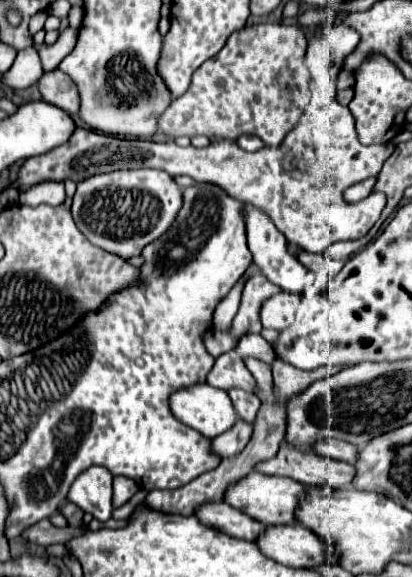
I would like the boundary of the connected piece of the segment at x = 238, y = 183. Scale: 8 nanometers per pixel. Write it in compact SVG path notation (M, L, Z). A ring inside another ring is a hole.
M329 96L317 106L307 108L299 124L283 138L277 150L261 148L257 152L245 152L229 140L209 144L207 148L181 148L173 140L121 140L89 128L77 128L67 144L47 154L27 158L19 168L17 184L22 192L41 182L65 182L67 178L79 182L93 174L135 168L159 168L171 176L187 174L195 182L213 182L221 186L237 200L253 202L253 206L265 210L265 214L273 218L273 224L289 242L321 254L331 242L365 236L379 220L387 201L385 194L373 192L357 204L347 204L343 200L343 190L355 182L377 176L393 150L395 144L391 141L363 146L357 140L355 120L349 108L341 106L335 96Z

